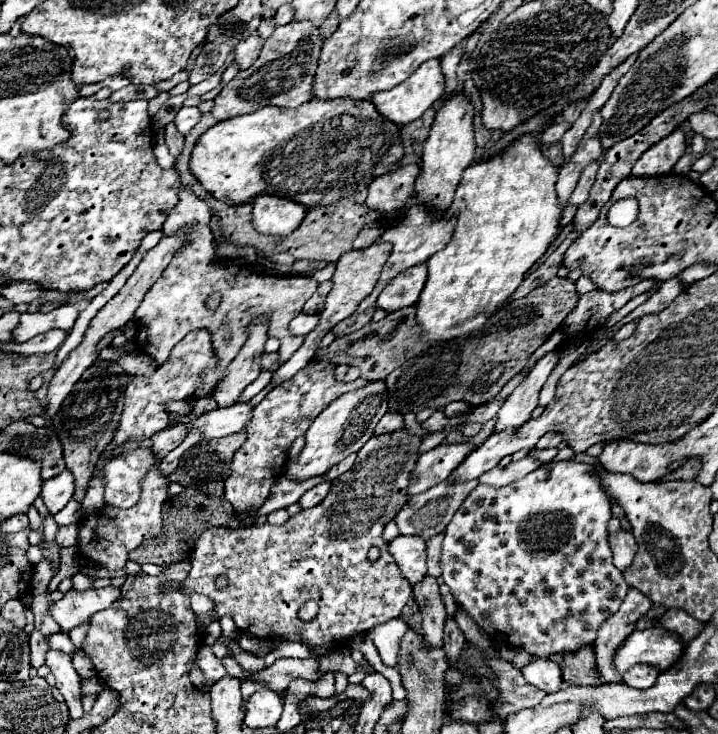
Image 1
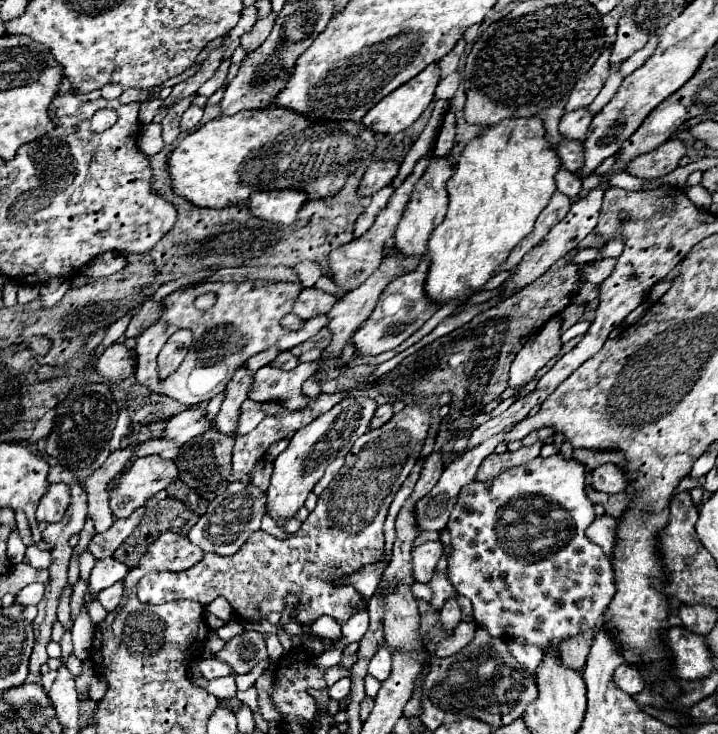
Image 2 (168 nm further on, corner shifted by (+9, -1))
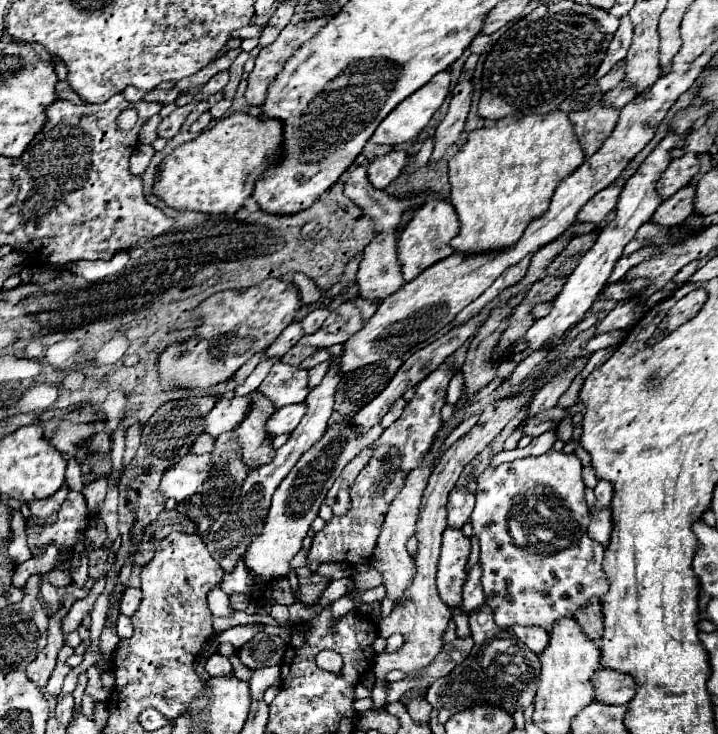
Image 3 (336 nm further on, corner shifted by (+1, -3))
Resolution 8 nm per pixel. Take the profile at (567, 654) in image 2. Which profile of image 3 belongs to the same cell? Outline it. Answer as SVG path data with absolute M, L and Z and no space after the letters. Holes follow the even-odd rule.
M590 600L586 604L586 608L582 608L580 612L576 612L574 620L578 622L578 626L582 628L582 632L592 640L592 642L600 642L602 638L602 628L604 628L604 614L602 614L602 604L600 600Z

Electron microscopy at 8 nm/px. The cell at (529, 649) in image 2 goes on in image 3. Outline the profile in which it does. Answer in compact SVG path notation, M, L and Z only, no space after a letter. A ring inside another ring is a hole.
M514 626L512 628L514 634L526 644L528 650L536 652L536 654L542 654L542 650L548 646L548 632L542 630L542 628L528 628L528 626Z

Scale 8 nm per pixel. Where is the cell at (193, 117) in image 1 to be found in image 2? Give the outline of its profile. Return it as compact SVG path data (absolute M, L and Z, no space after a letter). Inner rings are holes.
M190 106L184 114L182 114L182 120L180 120L180 130L182 132L190 132L202 118L204 114L204 108L198 108L198 106Z

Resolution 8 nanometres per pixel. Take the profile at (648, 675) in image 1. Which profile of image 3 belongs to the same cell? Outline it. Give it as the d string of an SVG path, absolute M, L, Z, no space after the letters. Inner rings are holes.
M600 670L596 676L596 700L604 704L628 704L634 698L634 680L616 670Z

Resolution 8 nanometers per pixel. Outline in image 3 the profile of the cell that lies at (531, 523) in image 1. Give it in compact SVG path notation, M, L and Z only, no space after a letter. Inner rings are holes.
M550 450L538 458L522 458L498 468L486 468L478 476L476 506L470 516L474 536L480 542L480 568L486 606L492 610L496 624L512 628L512 624L540 626L546 632L554 622L574 616L588 600L602 600L610 584L604 574L604 546L588 538L588 524L592 514L584 500L582 462L576 454Z

